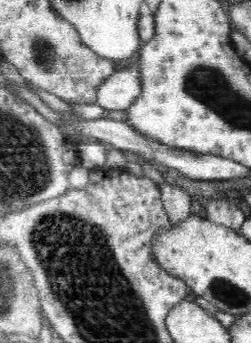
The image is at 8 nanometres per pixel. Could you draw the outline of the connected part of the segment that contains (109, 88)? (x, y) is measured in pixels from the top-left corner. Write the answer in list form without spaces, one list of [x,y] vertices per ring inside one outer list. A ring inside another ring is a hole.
[[[139,65],[115,71],[99,90],[97,104],[104,110],[127,110],[143,94],[143,79]]]

